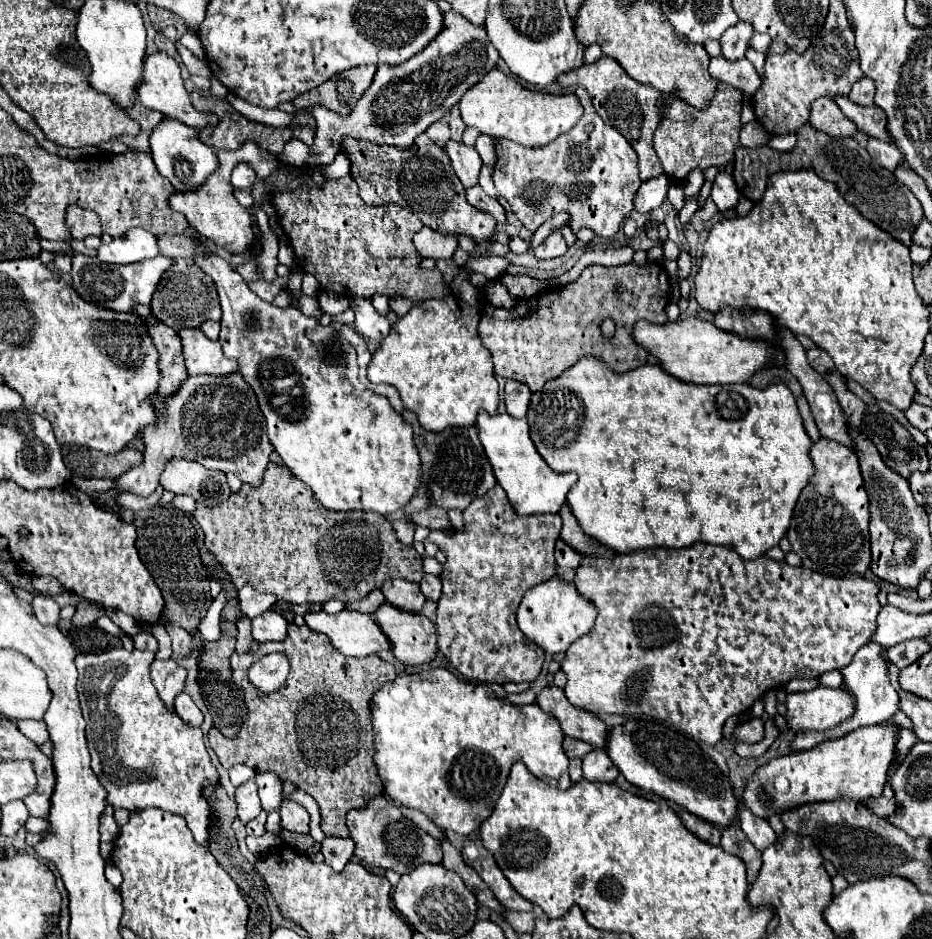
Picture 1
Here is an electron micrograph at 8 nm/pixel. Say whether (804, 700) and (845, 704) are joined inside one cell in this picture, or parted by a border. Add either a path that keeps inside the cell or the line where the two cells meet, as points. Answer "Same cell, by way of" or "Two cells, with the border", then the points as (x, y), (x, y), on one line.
Same cell, by way of (826, 694)

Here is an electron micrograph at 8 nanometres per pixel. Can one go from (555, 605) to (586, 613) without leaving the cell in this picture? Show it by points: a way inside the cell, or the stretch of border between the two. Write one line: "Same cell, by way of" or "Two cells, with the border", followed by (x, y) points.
Same cell, by way of (565, 611), (582, 609)

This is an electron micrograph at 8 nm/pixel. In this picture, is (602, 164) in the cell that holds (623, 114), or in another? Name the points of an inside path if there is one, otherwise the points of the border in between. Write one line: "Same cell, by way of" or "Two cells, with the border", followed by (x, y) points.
Two cells, with the border (589, 95), (599, 117), (607, 125), (614, 127), (621, 135), (624, 135), (625, 139), (634, 147), (638, 157), (640, 178)

